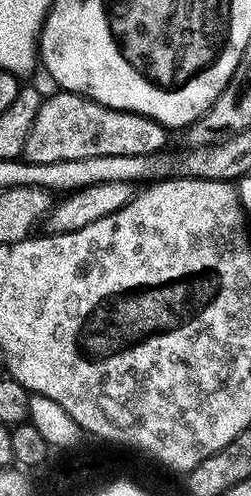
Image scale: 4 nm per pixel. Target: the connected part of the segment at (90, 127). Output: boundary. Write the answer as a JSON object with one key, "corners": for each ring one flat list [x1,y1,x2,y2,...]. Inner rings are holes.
{"corners":[[56,90,40,105,38,118,26,138,23,159,42,162,66,162,74,158,98,158,106,154,154,154,169,147,169,129,154,118,137,112,120,112,107,108,89,96]]}

